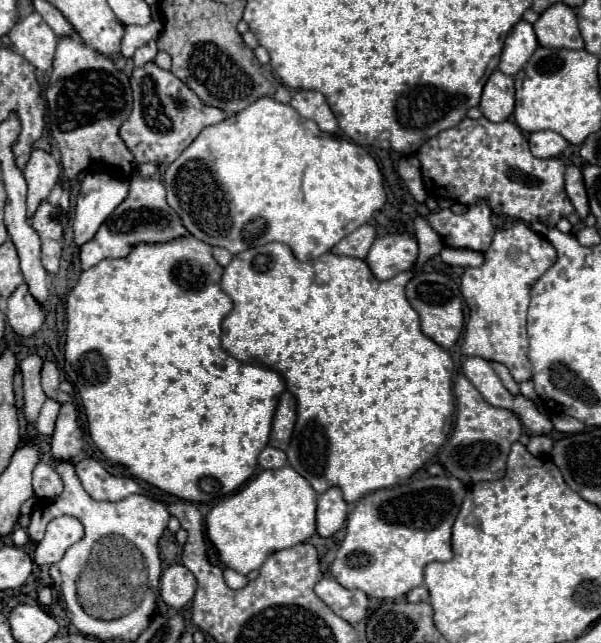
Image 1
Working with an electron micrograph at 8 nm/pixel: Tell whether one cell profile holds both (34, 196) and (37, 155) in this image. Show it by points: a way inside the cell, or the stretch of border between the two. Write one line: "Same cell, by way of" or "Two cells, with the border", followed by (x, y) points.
Same cell, by way of (36, 176)

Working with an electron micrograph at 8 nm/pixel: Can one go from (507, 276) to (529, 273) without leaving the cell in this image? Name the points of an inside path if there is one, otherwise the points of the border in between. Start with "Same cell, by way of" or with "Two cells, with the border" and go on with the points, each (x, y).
Same cell, by way of (523, 279)

